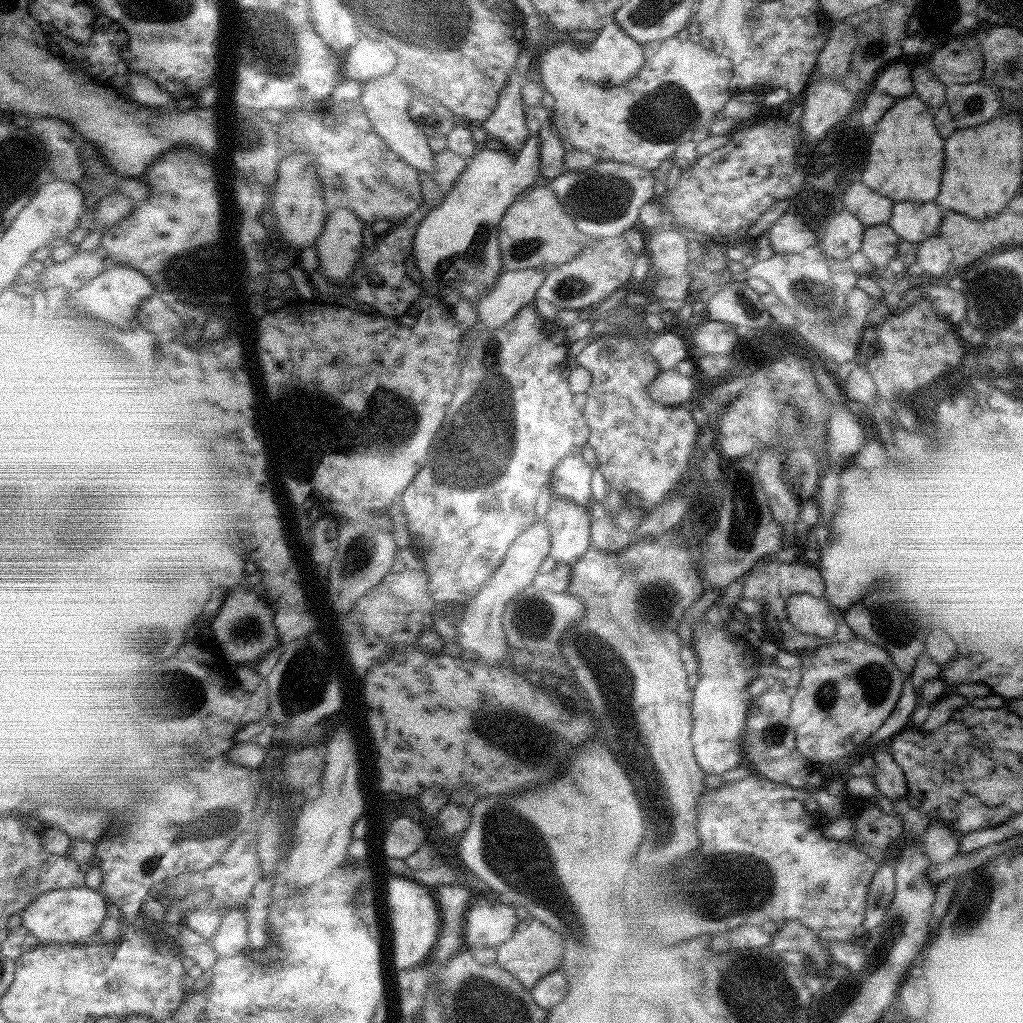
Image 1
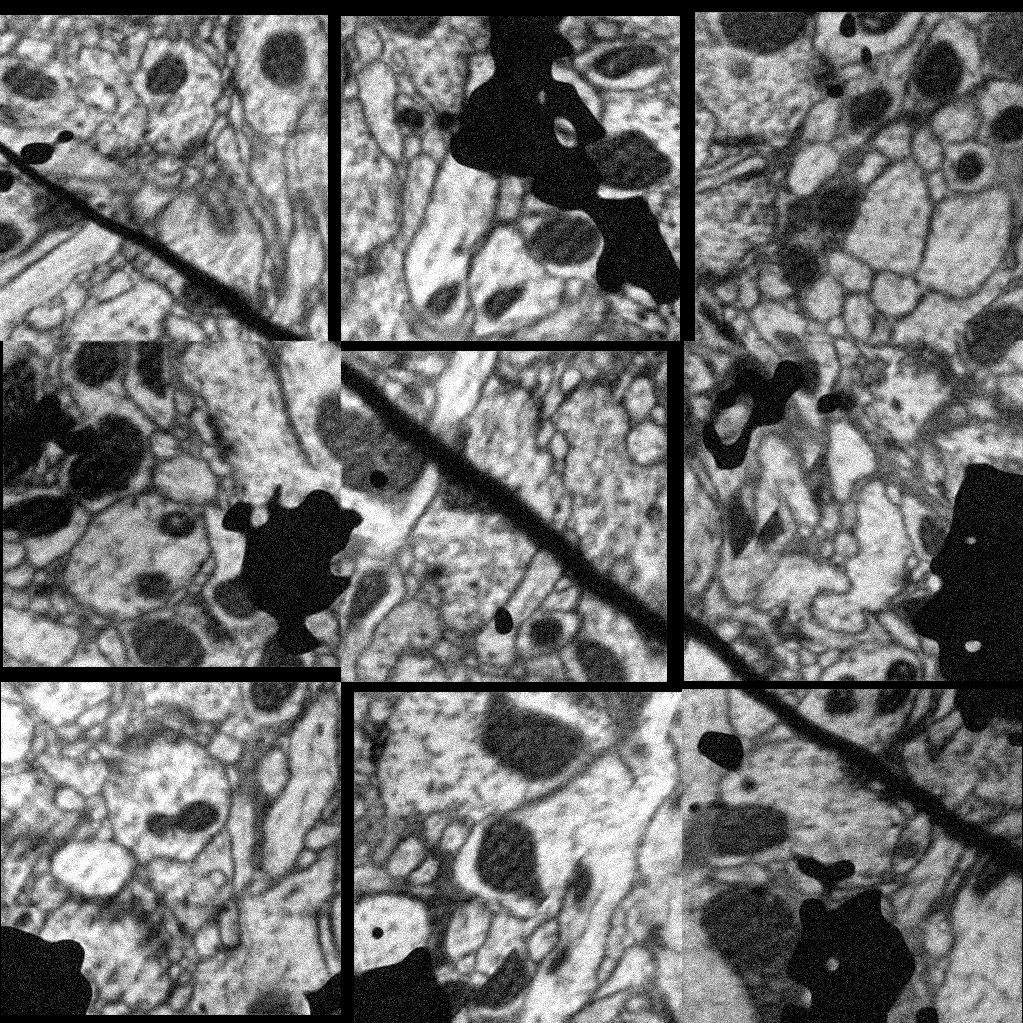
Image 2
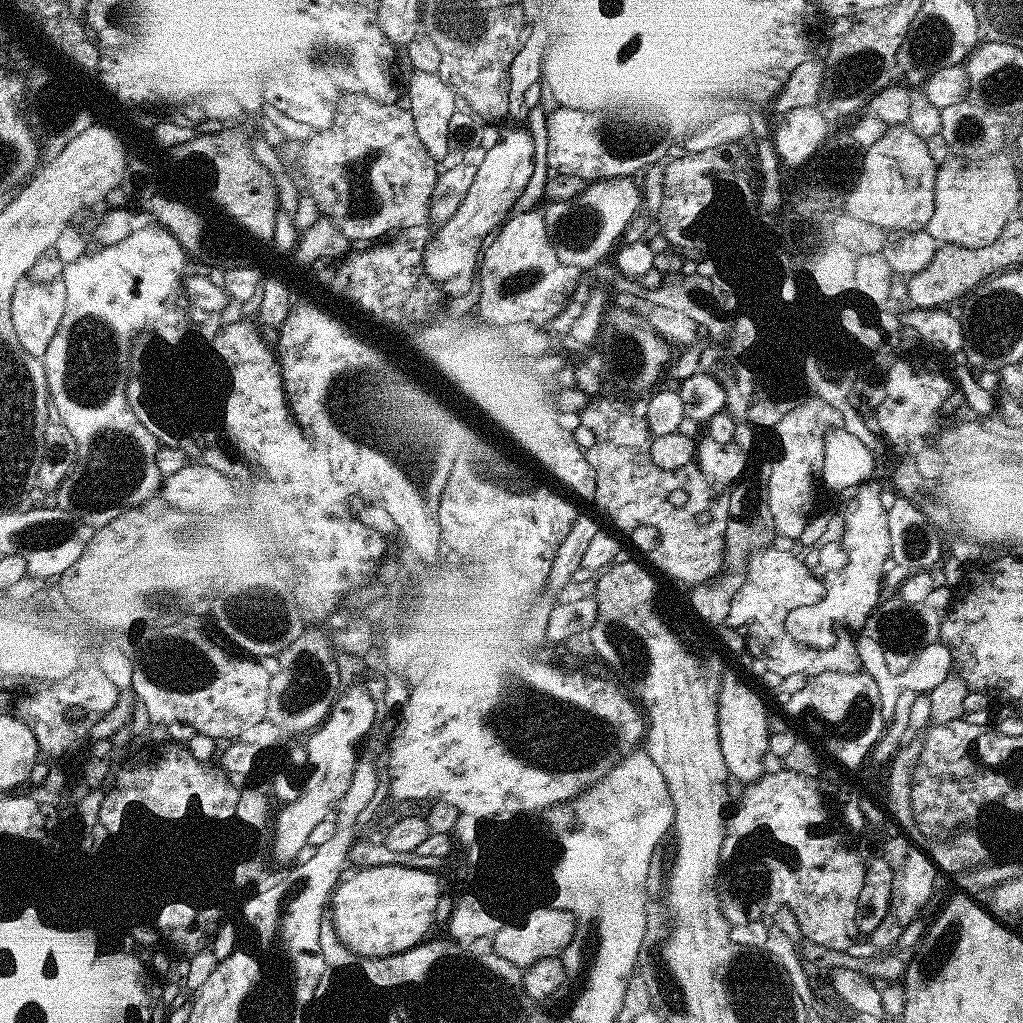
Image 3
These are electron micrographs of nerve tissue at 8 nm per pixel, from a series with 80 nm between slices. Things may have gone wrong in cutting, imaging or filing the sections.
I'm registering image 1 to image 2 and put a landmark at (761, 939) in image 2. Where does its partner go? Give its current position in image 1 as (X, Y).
(768, 1003)

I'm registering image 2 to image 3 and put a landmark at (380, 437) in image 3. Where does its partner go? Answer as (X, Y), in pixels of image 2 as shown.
(361, 481)

